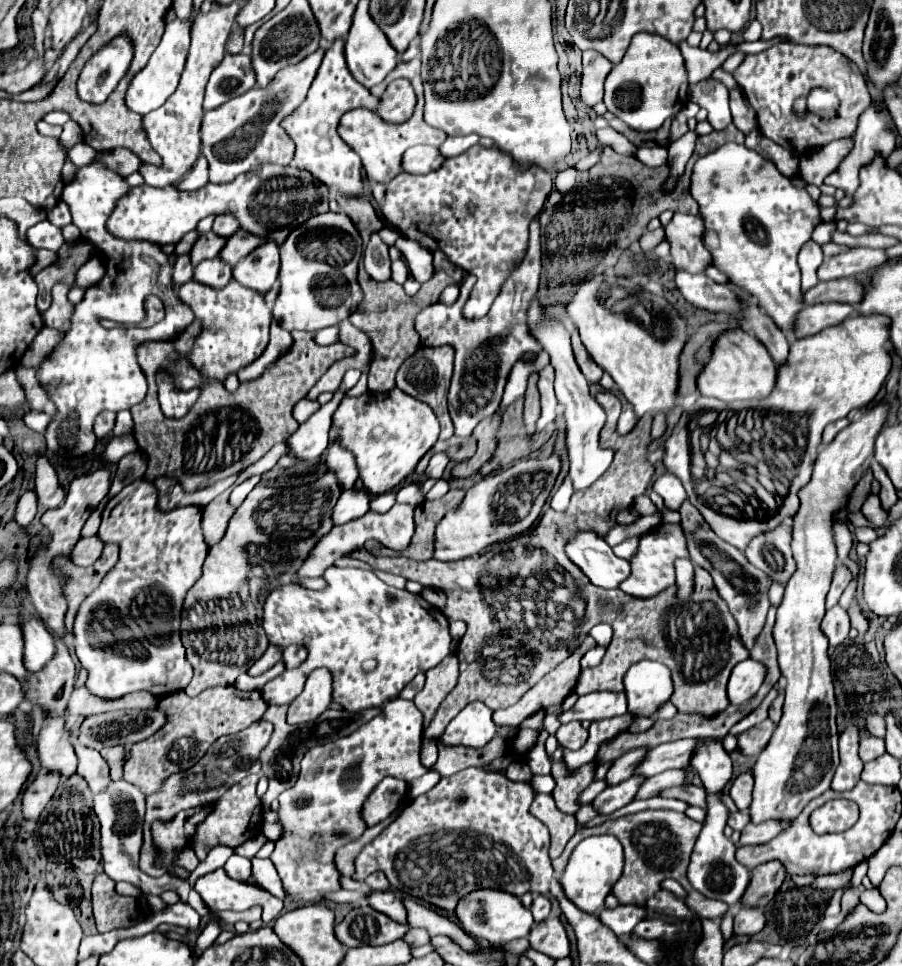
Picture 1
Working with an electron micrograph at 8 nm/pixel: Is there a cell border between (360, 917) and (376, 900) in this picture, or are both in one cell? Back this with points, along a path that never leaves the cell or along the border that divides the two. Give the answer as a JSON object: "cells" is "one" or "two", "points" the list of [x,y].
{"cells":"two","points":[[368,905],[370,906],[370,908],[373,908],[375,911],[385,914],[392,920],[397,920],[402,924],[407,923]]}

